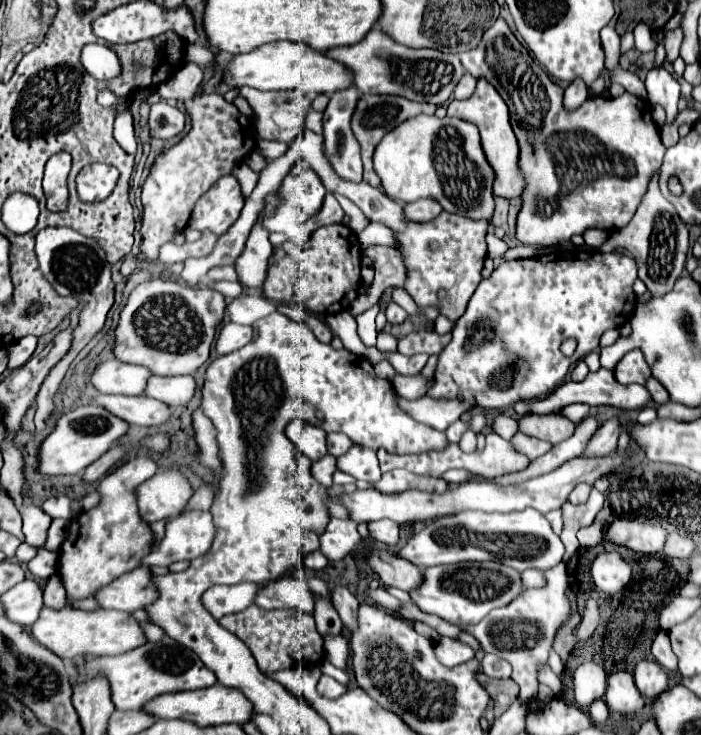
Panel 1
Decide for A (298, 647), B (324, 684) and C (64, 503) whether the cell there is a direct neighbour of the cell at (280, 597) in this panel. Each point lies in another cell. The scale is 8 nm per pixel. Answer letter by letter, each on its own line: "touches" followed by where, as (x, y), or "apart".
A: touches (283, 608)
B: apart
C: apart

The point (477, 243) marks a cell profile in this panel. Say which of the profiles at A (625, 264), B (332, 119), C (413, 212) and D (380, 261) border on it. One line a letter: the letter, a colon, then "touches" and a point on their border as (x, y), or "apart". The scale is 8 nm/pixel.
A: touches (469, 301)
B: touches (332, 166)
C: touches (418, 220)
D: touches (405, 265)

